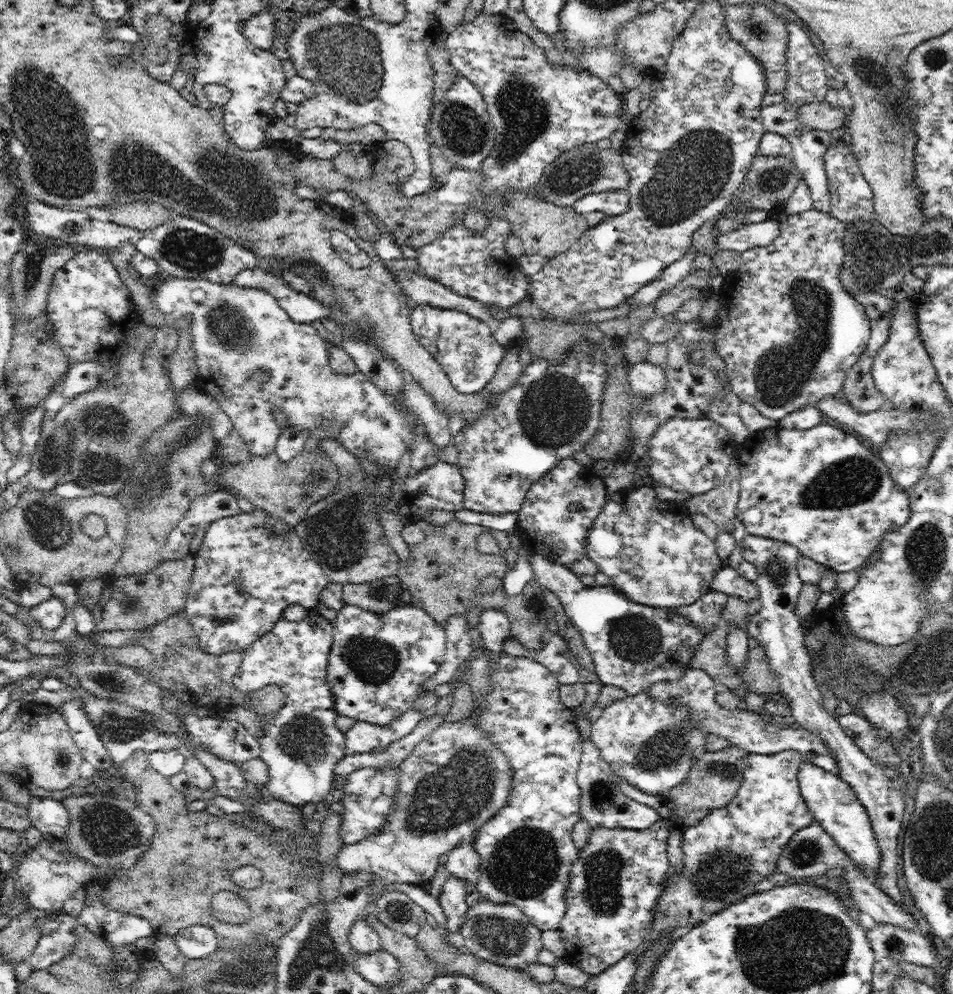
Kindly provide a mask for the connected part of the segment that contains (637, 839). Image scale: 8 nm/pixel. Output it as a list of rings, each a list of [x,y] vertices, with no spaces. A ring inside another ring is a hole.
[[[662,817],[652,825],[650,828],[644,830],[634,829],[621,829],[621,828],[606,828],[597,826],[592,830],[590,838],[588,838],[588,844],[579,850],[577,853],[576,862],[572,865],[570,871],[570,878],[567,888],[566,899],[566,916],[560,921],[558,925],[558,932],[562,937],[565,944],[565,956],[563,957],[566,962],[572,963],[588,974],[597,975],[602,971],[605,971],[608,967],[615,965],[624,956],[629,955],[632,951],[640,948],[645,940],[649,939],[651,932],[653,931],[653,918],[656,914],[656,902],[660,900],[661,892],[667,885],[668,873],[671,872],[670,862],[666,856],[666,850],[668,845],[668,838],[670,836],[673,826],[670,822],[664,820]]]

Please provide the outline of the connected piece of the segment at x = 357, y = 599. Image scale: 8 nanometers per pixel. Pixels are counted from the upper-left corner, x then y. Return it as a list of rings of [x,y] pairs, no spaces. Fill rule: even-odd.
[[[396,575],[388,576],[371,583],[343,584],[344,602],[355,604],[376,614],[388,612],[396,606],[411,604],[410,590],[404,587]]]

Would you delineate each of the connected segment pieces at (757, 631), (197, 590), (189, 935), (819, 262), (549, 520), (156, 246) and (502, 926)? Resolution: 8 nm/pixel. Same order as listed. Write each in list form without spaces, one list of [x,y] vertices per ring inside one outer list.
[[[739,518],[734,520],[733,535],[737,545],[742,550],[743,557],[758,570],[755,580],[758,587],[760,610],[750,616],[746,631],[765,650],[770,661],[770,668],[777,676],[780,690],[789,701],[788,718],[798,726],[808,729],[810,733],[820,735],[824,745],[836,755],[836,765],[839,778],[844,780],[858,796],[870,819],[879,851],[882,853],[876,886],[902,908],[902,892],[898,888],[898,844],[901,841],[901,822],[904,815],[905,802],[902,786],[892,781],[886,768],[868,758],[852,738],[842,731],[836,716],[827,711],[823,705],[823,696],[816,687],[813,675],[812,659],[804,645],[805,629],[800,625],[801,619],[796,616],[795,608],[802,588],[803,580],[797,570],[800,551],[794,545],[784,544],[782,541],[768,539],[754,534],[748,534]]]
[[[256,508],[253,512],[241,511],[236,516],[212,522],[193,557],[195,568],[185,602],[185,613],[204,652],[218,657],[226,652],[245,651],[260,636],[274,628],[274,624],[283,618],[284,608],[290,604],[300,604],[307,610],[318,605],[319,594],[329,582],[320,564],[303,548],[295,527]]]
[[[192,925],[180,929],[175,934],[175,941],[187,959],[200,959],[216,949],[216,936],[212,927]]]
[[[812,208],[806,210],[806,212],[796,212],[792,216],[786,216],[784,220],[779,221],[778,225],[780,225],[780,236],[768,246],[754,246],[754,248],[744,250],[741,253],[740,268],[729,274],[721,287],[715,292],[720,302],[720,310],[715,323],[714,340],[717,352],[725,361],[728,370],[727,378],[732,385],[732,391],[741,401],[757,408],[762,416],[770,418],[775,424],[790,412],[798,410],[798,408],[804,408],[804,406],[816,407],[816,404],[822,398],[836,396],[842,390],[847,371],[860,359],[871,338],[871,323],[866,310],[844,289],[839,277],[845,258],[843,247],[844,223],[830,214]]]
[[[572,457],[558,461],[558,464],[532,484],[527,492],[524,504],[517,512],[516,534],[531,554],[544,555],[556,564],[570,567],[573,564],[572,562],[586,557],[584,542],[586,542],[588,530],[594,524],[596,516],[600,514],[600,510],[606,502],[607,494],[603,476],[596,472],[592,466],[582,466]]]
[[[172,214],[164,224],[143,231],[135,242],[135,250],[154,259],[160,274],[164,276],[206,279],[224,285],[233,284],[237,274],[258,264],[254,252],[236,244],[215,228],[192,217],[176,214]]]
[[[482,898],[473,904],[470,903],[467,916],[458,932],[464,937],[463,951],[480,960],[510,968],[525,969],[537,961],[543,948],[542,931],[511,903],[494,904]]]

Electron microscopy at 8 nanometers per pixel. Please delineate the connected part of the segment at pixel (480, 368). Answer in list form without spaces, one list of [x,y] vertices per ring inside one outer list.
[[[414,304],[410,319],[418,343],[440,364],[458,392],[480,392],[491,382],[507,350],[496,341],[485,321],[470,317],[466,312],[437,308],[430,304]]]

